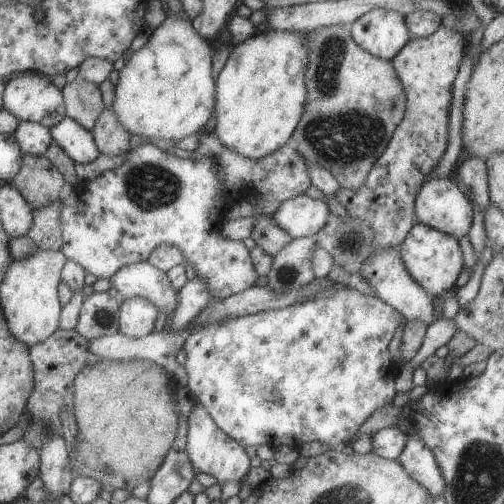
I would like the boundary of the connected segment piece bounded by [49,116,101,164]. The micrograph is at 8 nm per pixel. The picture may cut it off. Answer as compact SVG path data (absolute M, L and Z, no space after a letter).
M68 116L55 124L49 131L53 142L63 148L76 164L92 162L101 153L96 146L93 131L86 130Z

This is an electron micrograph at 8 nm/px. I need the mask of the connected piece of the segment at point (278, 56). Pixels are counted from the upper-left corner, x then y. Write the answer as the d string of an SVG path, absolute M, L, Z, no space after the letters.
M270 29L231 46L224 68L216 80L215 131L224 146L252 160L261 159L279 149L300 122L307 101L306 69L309 63L307 34L304 31Z

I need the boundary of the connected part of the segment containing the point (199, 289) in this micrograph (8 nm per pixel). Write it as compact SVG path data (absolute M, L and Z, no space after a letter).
M194 277L187 280L178 291L178 306L172 316L171 329L175 333L182 331L211 302L211 292L203 278Z

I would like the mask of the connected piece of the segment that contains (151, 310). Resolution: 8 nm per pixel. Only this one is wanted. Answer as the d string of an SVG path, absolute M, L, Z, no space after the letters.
M136 297L122 299L118 332L130 338L142 338L154 331L158 309L149 300Z

